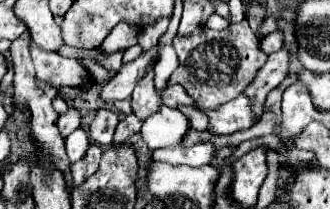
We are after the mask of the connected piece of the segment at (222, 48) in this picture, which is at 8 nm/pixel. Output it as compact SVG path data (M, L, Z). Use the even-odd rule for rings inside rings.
M247 19L231 23L225 31L211 31L201 25L187 37L175 37L173 47L179 57L179 67L169 77L167 85L181 83L187 95L193 97L201 109L217 109L243 93L267 59L267 55L261 53Z

